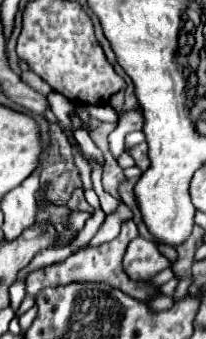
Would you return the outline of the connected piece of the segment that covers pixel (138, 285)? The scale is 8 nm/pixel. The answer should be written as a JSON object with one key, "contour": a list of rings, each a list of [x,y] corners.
{"contour":[[[125,220],[121,224],[121,232],[117,238],[113,238],[111,242],[107,244],[101,244],[101,246],[95,246],[95,248],[85,248],[85,250],[79,250],[75,254],[71,254],[69,258],[65,258],[63,262],[57,262],[57,264],[51,264],[47,268],[41,268],[37,272],[31,272],[25,279],[26,293],[29,296],[35,297],[39,290],[47,288],[47,286],[61,286],[61,284],[67,284],[67,282],[105,282],[113,288],[119,288],[121,292],[137,298],[137,300],[147,300],[151,298],[151,294],[155,292],[153,286],[145,284],[145,282],[133,282],[125,272],[123,272],[123,266],[121,266],[121,260],[123,260],[123,254],[125,254],[125,248],[127,244],[137,236],[137,226],[133,224],[133,220]]]}

